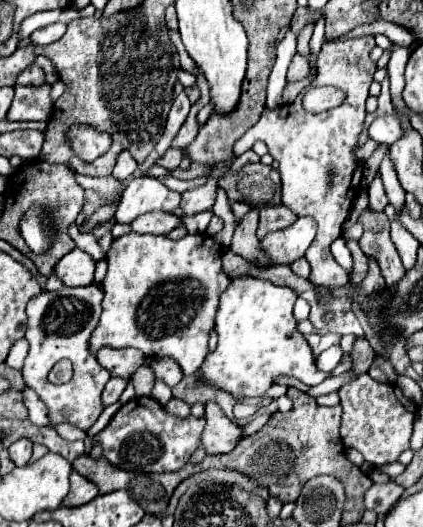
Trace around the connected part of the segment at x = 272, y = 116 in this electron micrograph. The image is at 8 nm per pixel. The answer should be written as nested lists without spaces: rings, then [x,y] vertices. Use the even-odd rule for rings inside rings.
[[[362,37],[362,49],[352,49],[350,41],[326,41],[318,55],[318,75],[312,87],[338,87],[346,93],[344,103],[322,113],[308,113],[302,107],[304,93],[300,93],[290,105],[282,105],[272,111],[266,109],[260,121],[250,127],[234,145],[234,153],[242,155],[244,151],[252,149],[254,141],[266,143],[274,161],[280,163],[278,171],[282,177],[282,203],[290,207],[298,217],[312,217],[318,223],[318,235],[304,257],[310,263],[308,281],[312,281],[312,285],[316,287],[320,303],[326,303],[332,297],[332,291],[348,283],[348,271],[334,261],[330,243],[342,235],[342,223],[360,191],[364,163],[354,157],[354,151],[358,147],[358,135],[364,127],[368,87],[376,71],[376,63],[370,59],[374,45],[374,37]],[[332,167],[336,169],[334,177],[330,177]],[[328,181],[332,183],[332,187],[328,187]]]

